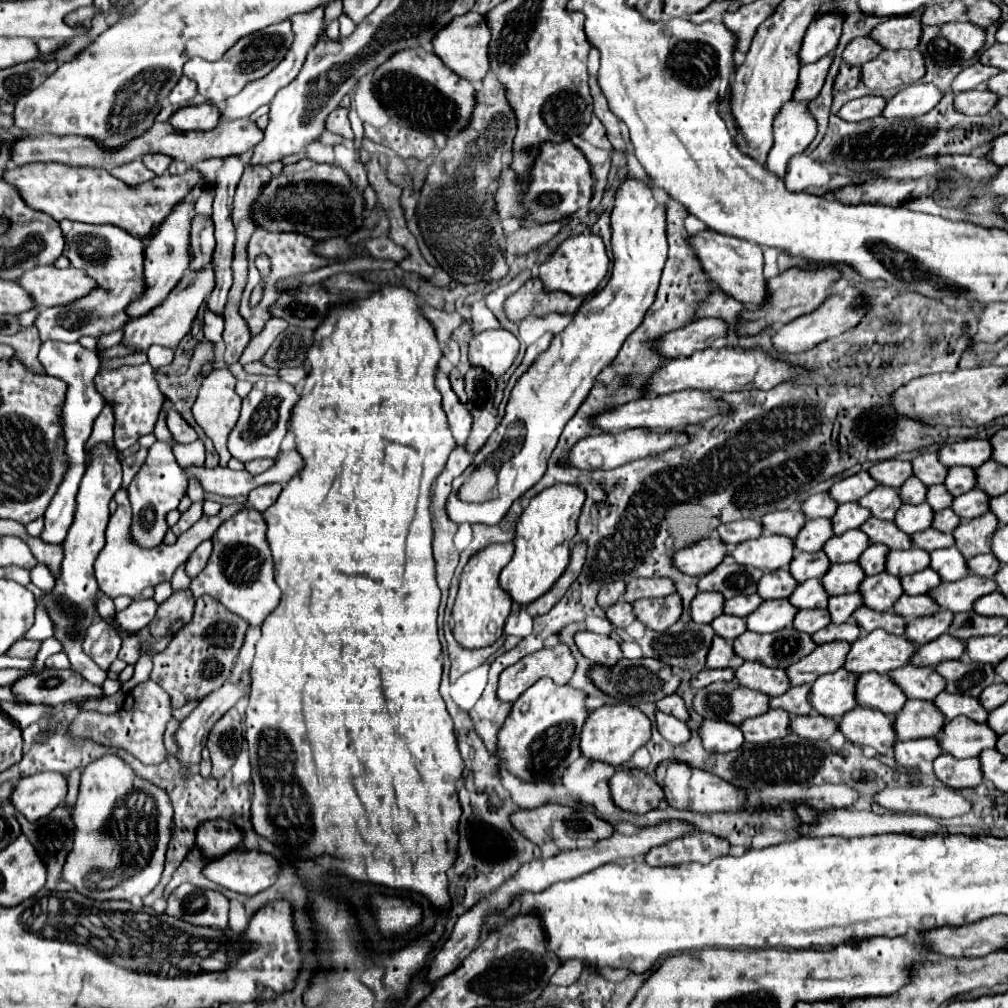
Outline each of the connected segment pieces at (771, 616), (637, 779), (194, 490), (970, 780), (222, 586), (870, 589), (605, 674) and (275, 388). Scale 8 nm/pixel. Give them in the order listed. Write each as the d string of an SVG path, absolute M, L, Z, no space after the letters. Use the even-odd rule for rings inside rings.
M788 599L764 601L760 605L760 609L756 609L754 613L748 615L746 623L748 623L750 631L774 633L774 631L780 631L780 629L792 625L796 613L798 613L798 609Z
M640 769L616 771L610 779L610 791L616 807L632 813L648 813L664 805L664 793L652 775Z
M190 477L190 481L188 481L188 497L192 501L202 501L202 497L204 497L204 489L196 477Z
M944 753L934 761L934 773L942 783L952 789L978 787L982 783L978 759L956 759Z
M260 511L236 513L224 521L212 537L212 555L204 571L192 579L190 591L194 597L210 595L218 599L230 613L236 613L250 627L258 627L274 611L280 601L280 587L274 581L274 561L266 539L266 523Z
M878 573L872 577L866 577L860 583L860 593L864 597L864 605L876 611L890 611L900 595L904 595L904 589L900 585L900 577L892 577L890 573Z
M622 659L614 667L594 665L588 675L594 681L594 685L602 689L606 695L612 695L616 701L630 705L640 705L648 701L656 703L668 695L674 695L680 685L680 677L672 673L672 667L656 659Z
M258 381L252 391L242 399L242 413L238 423L234 425L232 433L228 435L228 449L232 457L240 459L242 463L258 457L274 459L280 449L280 441L288 431L288 423L292 417L292 409L300 395L296 393L294 385L284 381Z

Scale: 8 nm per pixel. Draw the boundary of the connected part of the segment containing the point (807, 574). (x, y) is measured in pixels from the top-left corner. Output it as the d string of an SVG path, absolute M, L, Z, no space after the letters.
M824 551L816 553L796 553L790 565L790 573L798 583L804 583L806 579L822 579L824 573L830 569L830 561Z

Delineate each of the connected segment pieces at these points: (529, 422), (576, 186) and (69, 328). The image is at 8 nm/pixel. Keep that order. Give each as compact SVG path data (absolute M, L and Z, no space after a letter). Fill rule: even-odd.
M624 181L616 191L612 211L612 251L614 269L608 285L578 309L570 325L558 333L550 347L536 357L528 371L524 371L512 389L504 419L480 453L476 453L474 463L454 481L454 491L450 495L452 505L448 505L452 521L496 525L510 505L540 481L566 421L586 399L596 375L614 361L624 339L642 323L644 313L654 301L668 251L664 205L654 201L652 189L646 183ZM488 465L496 473L498 493L482 503L466 503L466 511L460 511L462 499L458 491L462 483L472 471Z
M546 141L540 147L540 155L530 173L530 185L522 197L522 203L516 201L520 191L516 189L514 173L510 169L504 169L500 179L502 179L502 185L496 191L496 205L498 205L500 219L506 219L506 217L524 219L524 213L526 213L528 221L536 221L536 223L552 223L552 221L564 221L572 217L578 209L590 203L590 195L594 187L590 163L572 141L564 141L564 143Z
M60 221L60 227L66 239L64 255L70 259L72 267L84 269L84 273L88 273L88 277L92 277L98 287L92 293L88 293L88 297L80 297L78 301L72 301L68 305L42 309L36 319L40 339L42 341L58 339L58 341L74 343L84 335L98 339L100 335L122 329L130 321L126 307L132 301L136 301L140 293L144 293L142 239L124 233L124 229L116 225L86 225L86 223Z

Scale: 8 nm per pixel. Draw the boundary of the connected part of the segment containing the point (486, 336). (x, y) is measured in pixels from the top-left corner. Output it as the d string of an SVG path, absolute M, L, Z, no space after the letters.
M488 329L472 337L470 363L490 371L492 375L504 375L518 355L518 339L508 329Z

